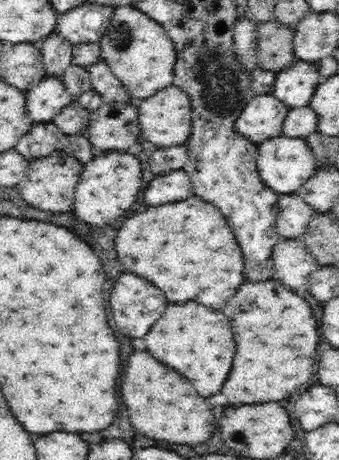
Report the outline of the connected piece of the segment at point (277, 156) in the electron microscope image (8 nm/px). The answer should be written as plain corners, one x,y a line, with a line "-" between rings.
281,135
256,146
258,151
256,169
265,185
275,193
280,195
298,193
300,187
305,185
305,182
309,181
317,171
314,151
302,137
292,138

